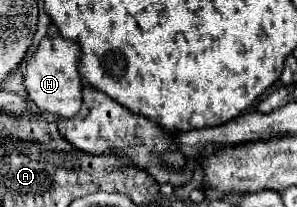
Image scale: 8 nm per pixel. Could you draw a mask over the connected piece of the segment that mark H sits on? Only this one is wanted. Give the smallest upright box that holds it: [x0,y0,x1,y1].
[25,36,83,118]

